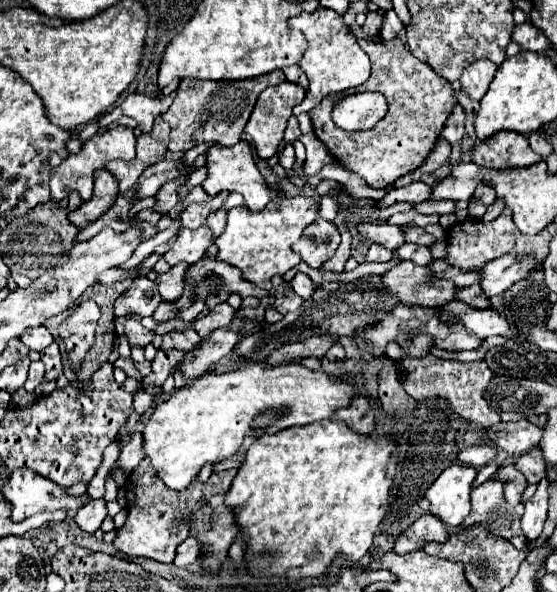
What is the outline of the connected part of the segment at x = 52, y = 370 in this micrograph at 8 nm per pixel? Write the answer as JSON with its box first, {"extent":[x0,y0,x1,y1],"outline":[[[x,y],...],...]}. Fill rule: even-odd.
{"extent":[40,342,62,380],"outline":[[[56,342],[40,352],[40,360],[46,366],[46,380],[56,380],[62,376],[62,354]]]}

